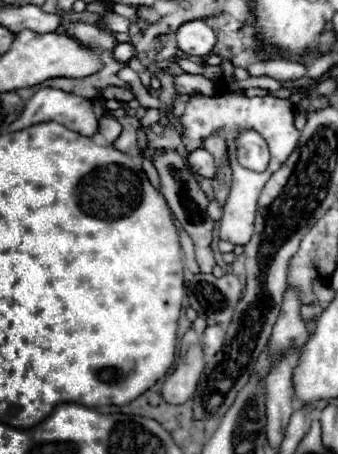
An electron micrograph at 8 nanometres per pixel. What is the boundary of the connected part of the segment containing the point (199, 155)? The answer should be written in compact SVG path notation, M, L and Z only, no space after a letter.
M198 148L198 150L190 152L188 154L188 164L190 164L194 174L200 174L200 176L206 176L206 178L212 178L214 172L216 172L214 170L214 158L204 148Z

